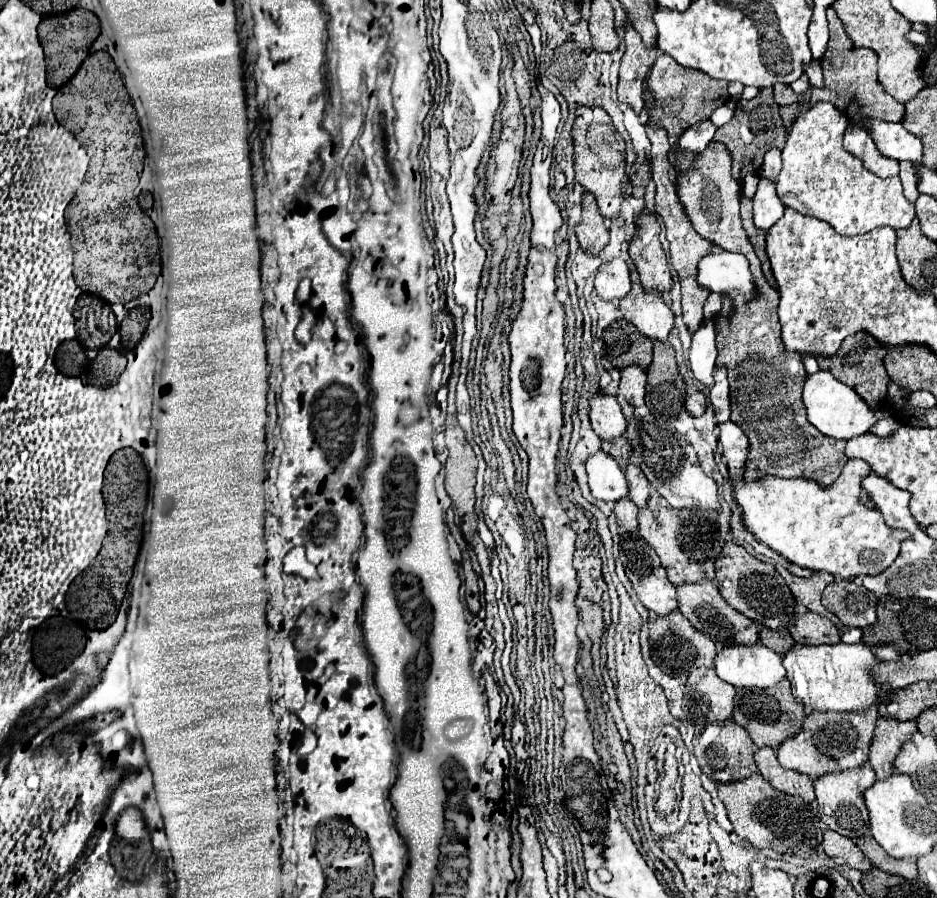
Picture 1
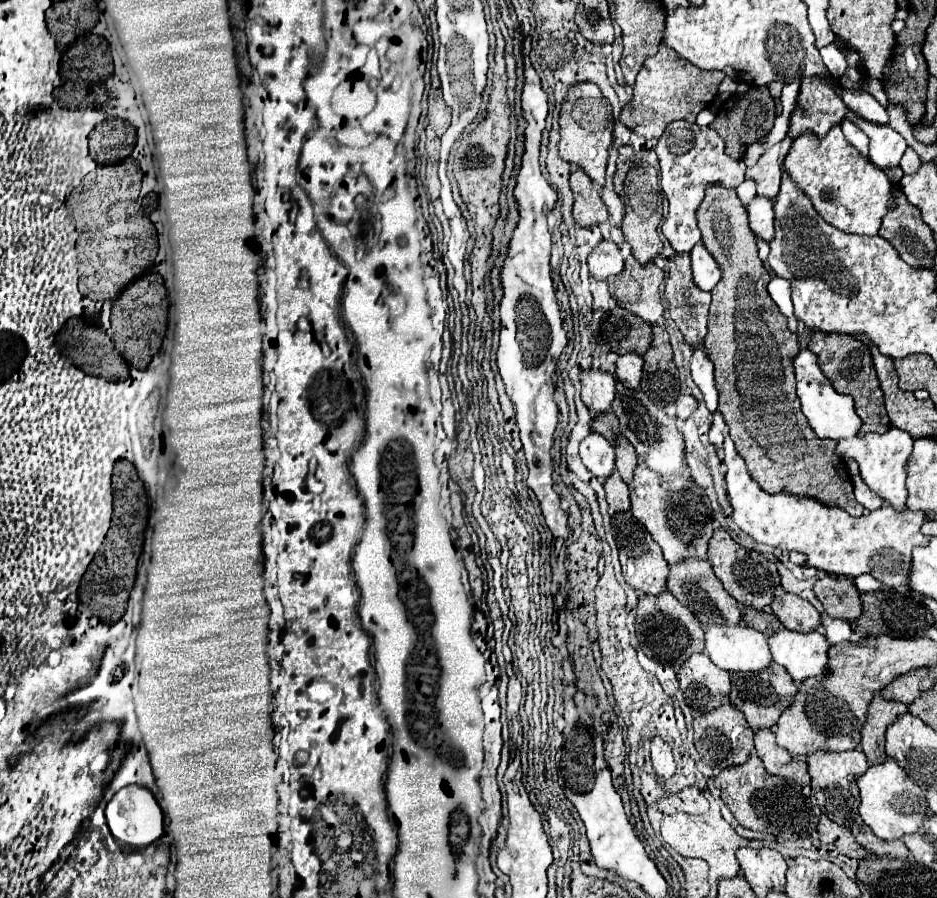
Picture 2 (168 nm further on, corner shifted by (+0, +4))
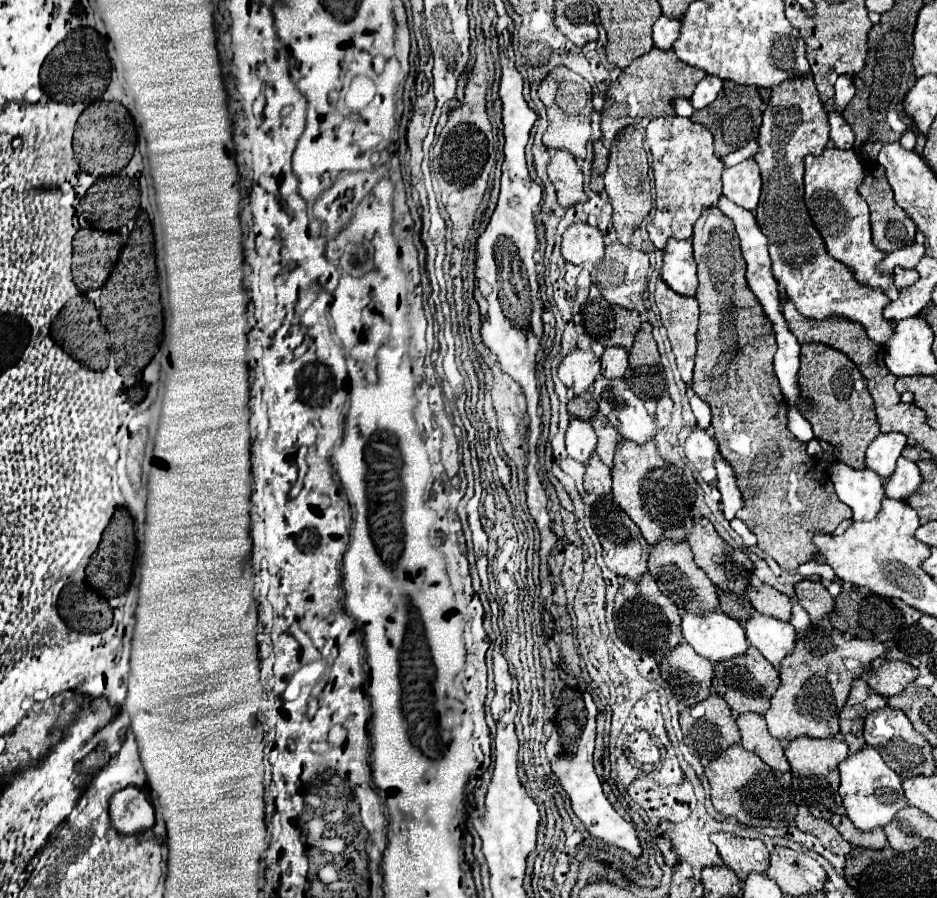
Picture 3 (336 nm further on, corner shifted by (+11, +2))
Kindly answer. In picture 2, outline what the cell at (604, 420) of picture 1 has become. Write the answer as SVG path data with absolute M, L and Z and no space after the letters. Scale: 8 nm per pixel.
M591 368L581 372L581 400L593 412L609 410L615 398L615 378L601 368Z

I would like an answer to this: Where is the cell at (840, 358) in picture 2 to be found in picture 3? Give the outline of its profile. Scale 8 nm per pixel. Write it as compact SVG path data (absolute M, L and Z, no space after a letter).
M820 342L804 344L800 352L800 386L814 404L814 410L806 412L814 436L838 446L840 462L846 462L852 468L864 468L864 452L880 434L880 426L874 412L874 400L868 394L866 380L858 366L844 352L832 346Z

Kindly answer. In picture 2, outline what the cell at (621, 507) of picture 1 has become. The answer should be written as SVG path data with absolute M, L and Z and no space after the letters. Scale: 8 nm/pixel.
M615 470L603 484L607 502L609 502L609 512L631 512L629 510L629 488Z

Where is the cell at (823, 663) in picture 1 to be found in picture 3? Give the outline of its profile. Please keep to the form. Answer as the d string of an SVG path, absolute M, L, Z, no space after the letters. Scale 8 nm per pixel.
M754 614L750 620L746 620L744 630L748 632L750 646L758 648L762 656L776 668L780 668L780 662L796 648L796 630L788 622Z

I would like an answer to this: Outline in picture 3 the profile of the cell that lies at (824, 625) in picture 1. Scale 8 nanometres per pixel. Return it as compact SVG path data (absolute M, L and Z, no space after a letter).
M752 578L746 594L750 596L752 606L760 614L778 618L782 622L790 622L792 602L790 602L790 598L786 594L782 594L782 592L778 592L778 590L766 586L766 584L762 584L758 578Z

